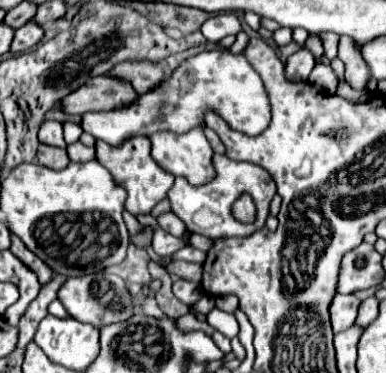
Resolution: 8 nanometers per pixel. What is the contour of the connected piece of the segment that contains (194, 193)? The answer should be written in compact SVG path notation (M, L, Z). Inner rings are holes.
M214 154L212 160L214 160L214 172L216 172L216 176L206 186L190 186L190 182L186 182L184 178L176 178L174 180L174 186L170 188L170 194L168 194L172 212L186 224L186 228L190 232L202 234L206 238L250 236L256 230L262 230L264 224L266 224L266 218L268 218L268 206L270 206L270 202L272 202L272 198L276 194L276 182L274 182L274 178L270 178L270 172L264 170L264 216L260 216L260 222L240 224L238 220L232 218L230 206L232 206L232 202L240 194L248 192L250 188L256 188L256 184L258 184L258 166L250 164L250 162L234 162L234 160L230 160L228 156L222 156L222 154ZM196 212L208 212L210 214L210 222L204 224L204 226L194 224L192 218L194 218Z

